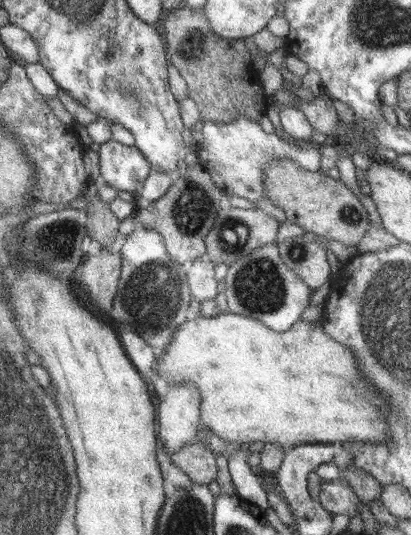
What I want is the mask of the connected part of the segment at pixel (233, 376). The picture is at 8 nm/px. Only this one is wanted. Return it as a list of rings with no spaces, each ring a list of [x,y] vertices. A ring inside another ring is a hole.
[[[221,313],[216,317],[200,316],[195,321],[187,321],[178,325],[170,343],[159,355],[157,363],[159,377],[166,381],[168,388],[184,384],[184,382],[194,384],[198,388],[200,396],[202,396],[200,404],[202,404],[202,424],[204,428],[224,441],[238,443],[239,446],[252,443],[252,441],[280,443],[280,446],[290,449],[303,444],[332,444],[336,441],[340,441],[342,444],[344,442],[382,443],[387,442],[390,436],[390,411],[392,409],[386,407],[386,403],[382,401],[382,397],[374,389],[364,387],[366,381],[360,379],[360,373],[363,373],[363,371],[358,371],[359,359],[355,359],[355,352],[351,351],[351,347],[347,347],[346,343],[340,343],[332,338],[321,324],[304,322],[300,319],[290,330],[278,332],[272,331],[267,324],[262,323],[260,320],[247,316],[225,313]]]

